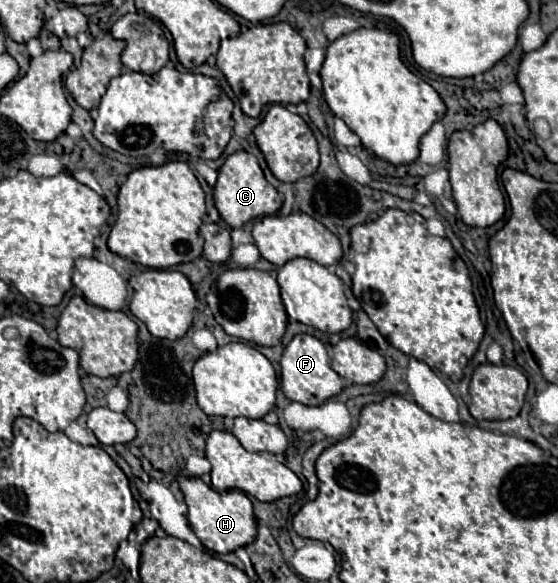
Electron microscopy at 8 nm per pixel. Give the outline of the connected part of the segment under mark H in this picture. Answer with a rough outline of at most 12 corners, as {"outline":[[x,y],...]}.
{"outline":[[179,476],[189,526],[207,550],[227,554],[255,540],[243,492],[219,494]]}

